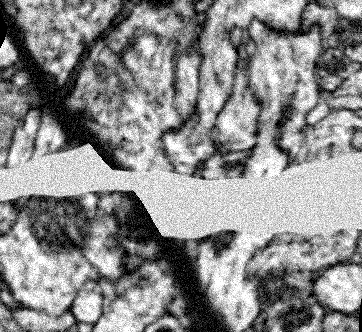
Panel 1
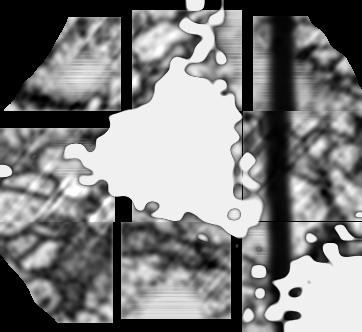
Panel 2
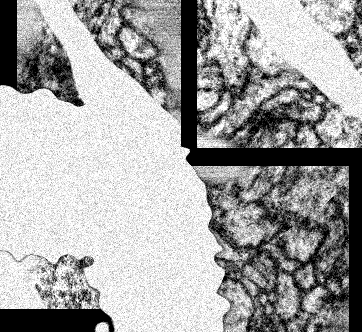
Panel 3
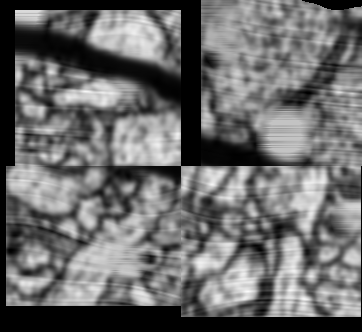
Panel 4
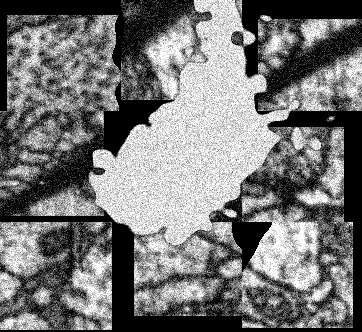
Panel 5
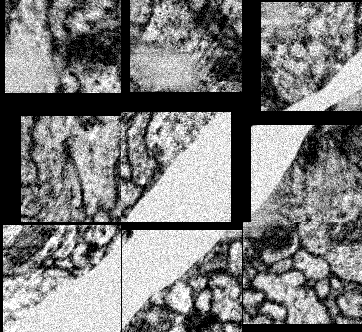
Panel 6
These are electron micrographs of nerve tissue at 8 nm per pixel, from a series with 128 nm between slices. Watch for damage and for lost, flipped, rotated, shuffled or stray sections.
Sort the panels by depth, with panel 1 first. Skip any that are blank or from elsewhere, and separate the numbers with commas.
1, 4, 6, 5, 3, 2

